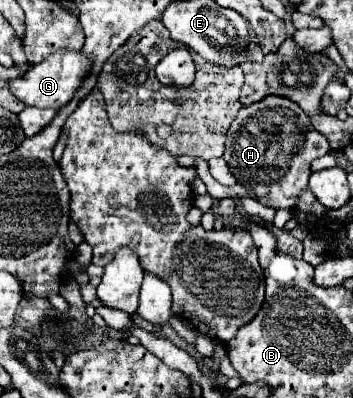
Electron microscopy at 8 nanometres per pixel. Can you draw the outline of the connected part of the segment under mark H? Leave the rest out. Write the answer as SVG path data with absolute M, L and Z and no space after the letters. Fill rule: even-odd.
M265 97L241 109L229 129L223 159L229 161L231 173L239 177L239 183L257 193L263 205L289 209L297 205L299 195L307 189L311 161L325 153L329 153L329 143L313 129L309 117L297 103L285 97Z

